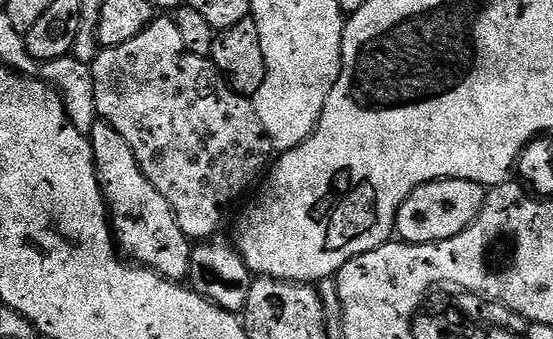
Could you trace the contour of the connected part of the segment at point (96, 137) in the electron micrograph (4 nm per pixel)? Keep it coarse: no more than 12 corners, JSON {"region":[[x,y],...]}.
{"region":[[90,129],[115,243],[161,278],[190,277],[191,239],[124,136]]}

